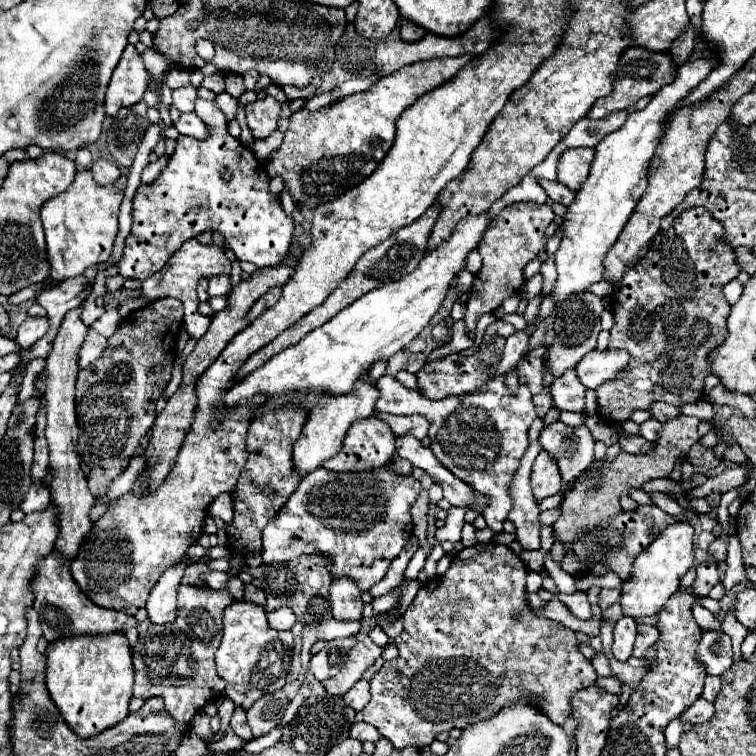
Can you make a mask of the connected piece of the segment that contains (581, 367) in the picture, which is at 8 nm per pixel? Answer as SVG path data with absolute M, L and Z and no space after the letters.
M593 350L577 364L577 376L585 388L597 388L605 380L617 376L621 368L629 362L629 352L625 350Z

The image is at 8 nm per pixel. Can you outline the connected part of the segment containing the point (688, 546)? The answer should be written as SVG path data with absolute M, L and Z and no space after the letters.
M683 520L673 526L667 526L645 552L633 562L633 572L627 582L621 586L621 610L625 616L635 620L657 614L671 594L679 588L683 574L693 566L693 526Z

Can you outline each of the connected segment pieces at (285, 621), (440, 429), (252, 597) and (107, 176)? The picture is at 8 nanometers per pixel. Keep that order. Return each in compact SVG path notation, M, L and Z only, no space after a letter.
M279 608L267 614L269 626L273 630L291 630L291 626L297 622L295 614L291 612L291 608Z
M515 332L507 338L505 350L503 350L503 360L501 366L497 368L497 376L491 378L485 386L465 394L465 396L449 396L445 400L429 400L423 394L419 394L417 390L409 390L403 388L395 378L391 376L381 376L377 380L377 390L379 390L379 400L375 404L375 408L379 412L389 412L389 414L421 414L425 416L431 426L429 426L429 438L431 438L431 450L437 456L437 460L451 470L457 478L461 478L463 482L471 484L477 492L491 496L489 506L485 508L485 520L495 534L503 532L503 524L507 518L507 512L511 510L511 498L507 494L509 482L519 466L519 460L523 458L529 442L527 442L527 430L535 418L535 408L533 408L533 400L531 400L531 392L525 386L519 386L519 390L515 392L515 396L511 396L503 384L503 374L509 372L513 366L517 366L519 358L525 354L527 350L527 342L529 342L529 334L525 332Z
M245 584L245 588L243 588L243 600L247 600L247 602L255 602L255 604L265 604L265 594L263 594L263 590L261 588L257 588L257 586L253 586L253 584Z
M97 160L97 162L93 162L93 166L91 166L91 174L93 174L93 178L95 178L97 184L105 186L105 184L115 182L117 176L121 174L121 170L119 170L119 166L113 164L113 162Z

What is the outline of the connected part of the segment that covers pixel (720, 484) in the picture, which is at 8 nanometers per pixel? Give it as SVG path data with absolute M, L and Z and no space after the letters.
M733 466L733 468L727 468L725 472L717 474L717 476L711 476L705 484L693 488L691 496L693 498L705 498L705 494L711 494L711 492L721 492L723 494L731 488L741 486L745 480L747 480L745 466Z

